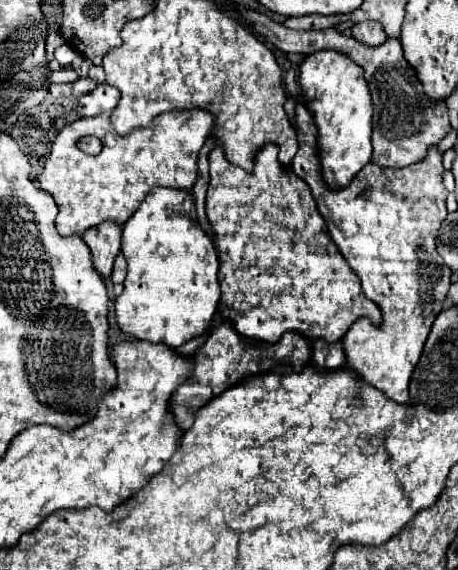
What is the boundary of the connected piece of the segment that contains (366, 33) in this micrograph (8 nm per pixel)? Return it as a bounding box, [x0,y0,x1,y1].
[352,20,386,46]

